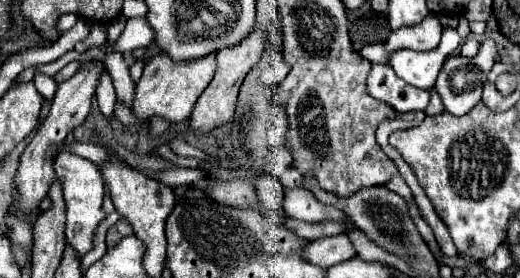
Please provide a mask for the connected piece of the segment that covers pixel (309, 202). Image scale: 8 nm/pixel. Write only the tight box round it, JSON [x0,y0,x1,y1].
[284,188,348,222]

